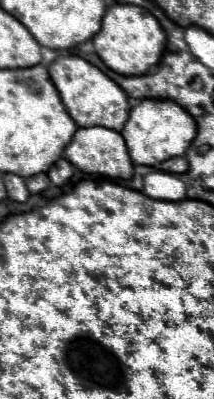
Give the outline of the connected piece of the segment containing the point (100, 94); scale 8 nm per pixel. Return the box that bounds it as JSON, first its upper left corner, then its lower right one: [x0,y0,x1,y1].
[49,55,131,131]

